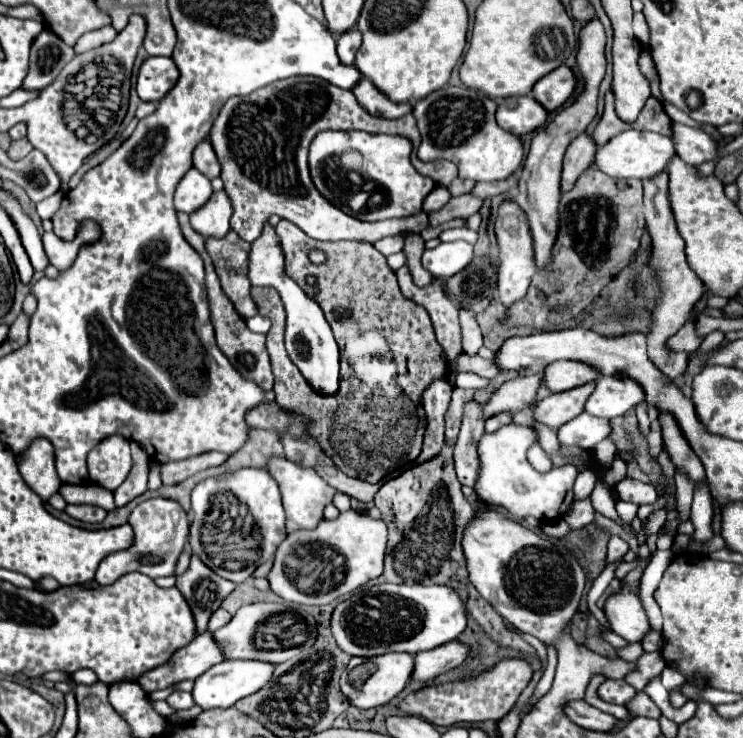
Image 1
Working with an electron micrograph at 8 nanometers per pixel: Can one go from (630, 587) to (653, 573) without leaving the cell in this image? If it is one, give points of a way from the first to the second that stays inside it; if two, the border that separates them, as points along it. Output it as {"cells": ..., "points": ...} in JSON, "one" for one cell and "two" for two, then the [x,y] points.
{"cells":"two","points":[[651,555],[650,563],[644,570],[640,586],[640,598],[646,609],[651,629]]}

